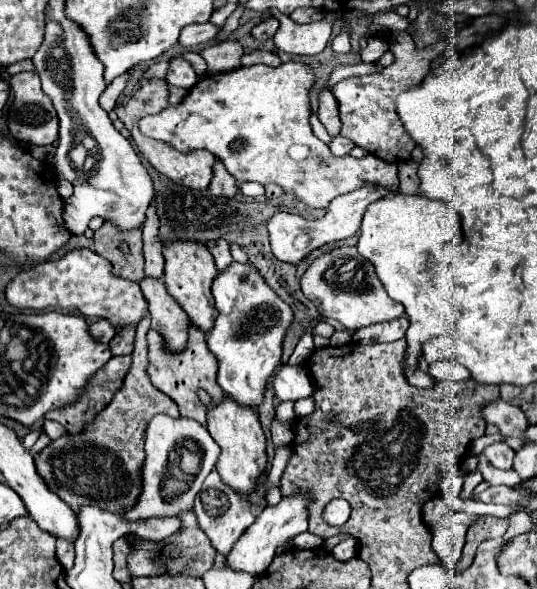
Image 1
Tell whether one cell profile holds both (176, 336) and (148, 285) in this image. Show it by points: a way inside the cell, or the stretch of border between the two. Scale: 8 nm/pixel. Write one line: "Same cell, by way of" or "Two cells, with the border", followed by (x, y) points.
Same cell, by way of (161, 310)

